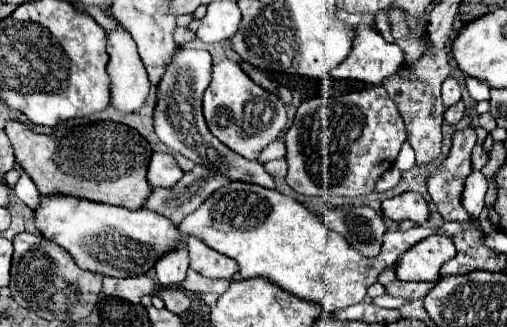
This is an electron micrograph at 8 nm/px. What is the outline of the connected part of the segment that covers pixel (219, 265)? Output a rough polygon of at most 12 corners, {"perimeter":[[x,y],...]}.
{"perimeter":[[188,239],[190,267],[204,277],[232,281],[236,261]]}

